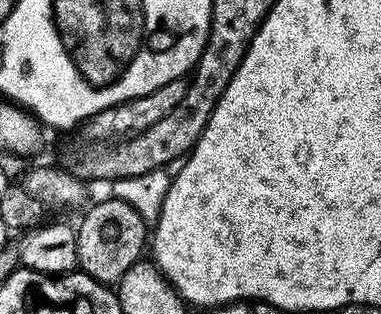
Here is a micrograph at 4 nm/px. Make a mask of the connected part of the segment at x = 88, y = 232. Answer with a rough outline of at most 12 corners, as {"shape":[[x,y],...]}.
{"shape":[[111,195],[89,204],[76,264],[112,287],[145,256],[150,225]]}

